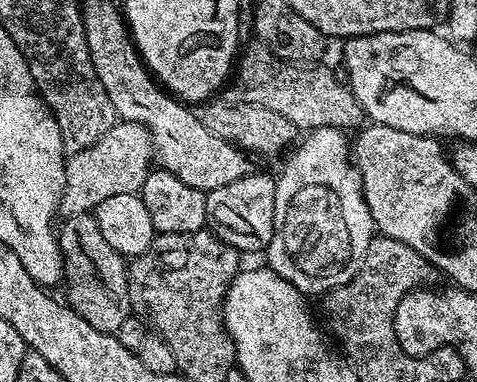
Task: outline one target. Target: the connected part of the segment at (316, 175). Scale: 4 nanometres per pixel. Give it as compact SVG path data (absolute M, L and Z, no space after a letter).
M314 126L308 131L305 139L302 137L296 143L293 155L281 175L276 175L275 204L285 204L293 196L303 182L319 182L329 184L337 192L339 206L343 206L347 226L353 234L353 240L361 246L361 242L370 242L375 235L373 217L365 203L365 193L361 187L361 174L357 171L354 159L351 157L351 142L345 139L346 131L332 126Z

